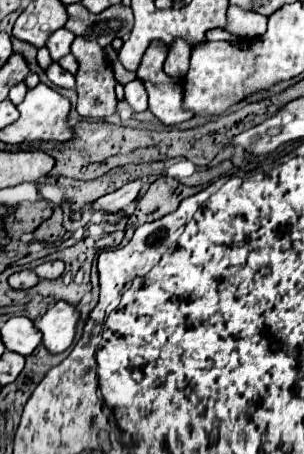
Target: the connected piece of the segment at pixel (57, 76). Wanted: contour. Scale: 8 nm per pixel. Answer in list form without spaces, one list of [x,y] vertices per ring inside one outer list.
[[[56,61],[50,63],[50,67],[46,69],[46,73],[48,73],[48,79],[50,79],[54,85],[58,85],[58,87],[72,89],[74,83],[76,83],[76,81],[74,81],[74,75],[68,73],[68,71],[64,71]]]

